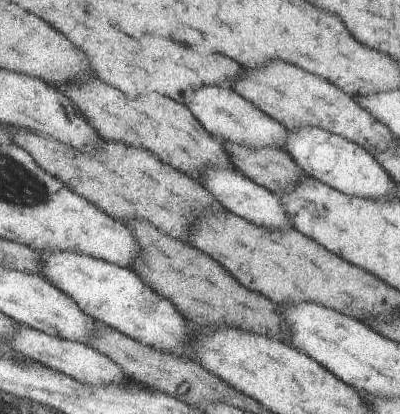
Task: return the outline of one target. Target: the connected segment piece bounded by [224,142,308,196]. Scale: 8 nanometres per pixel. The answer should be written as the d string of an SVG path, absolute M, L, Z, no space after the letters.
M233 142L224 144L235 169L276 195L283 196L285 192L295 190L303 180L307 181L303 168L288 151L271 147L255 150Z

